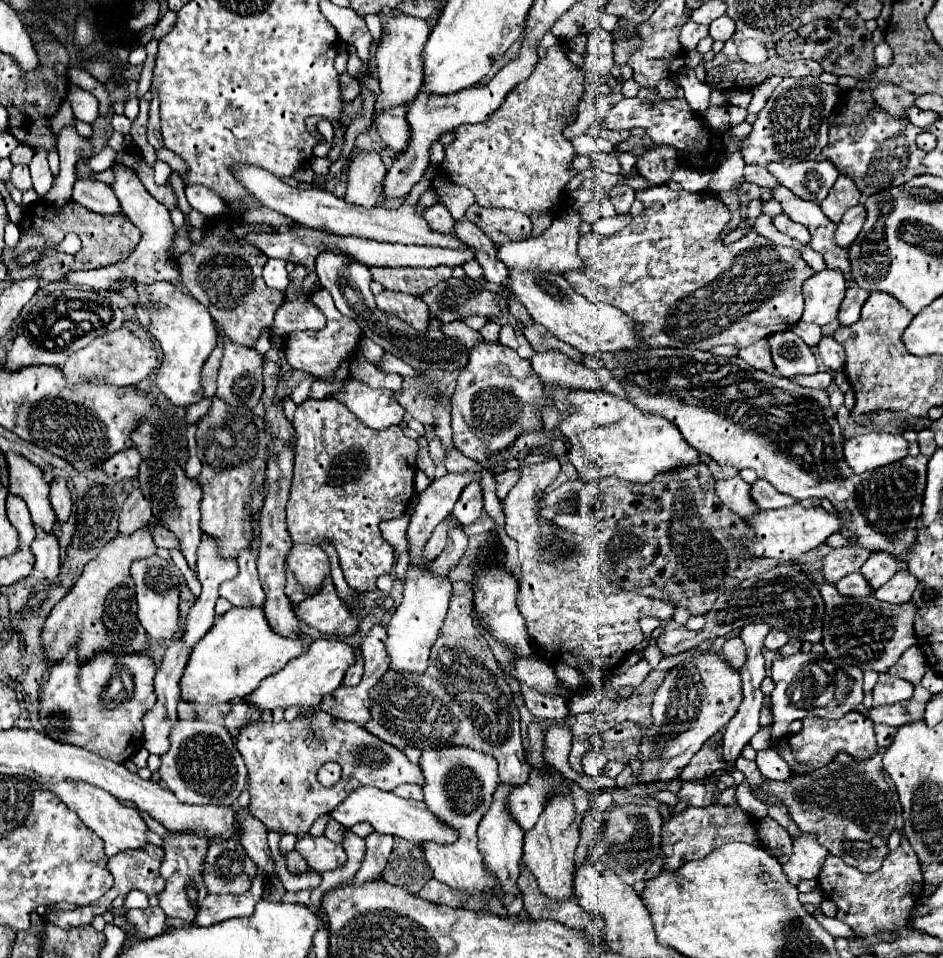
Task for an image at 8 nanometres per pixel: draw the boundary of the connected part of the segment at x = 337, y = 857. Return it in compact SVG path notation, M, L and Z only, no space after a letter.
M302 836L296 842L296 852L304 856L304 860L310 864L312 870L318 874L340 868L346 864L346 852L340 844L328 840L326 836Z

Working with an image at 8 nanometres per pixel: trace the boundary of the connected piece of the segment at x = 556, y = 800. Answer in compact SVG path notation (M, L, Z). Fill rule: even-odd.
M568 782L568 786L570 786L570 794L558 794L552 800L548 800L546 804L548 808L544 808L536 826L528 830L524 836L522 862L534 874L540 892L554 902L562 902L574 896L572 880L574 880L574 870L576 870L574 852L578 846L578 830L580 830L582 814L586 812L590 802L596 798L596 794L582 790L574 782Z

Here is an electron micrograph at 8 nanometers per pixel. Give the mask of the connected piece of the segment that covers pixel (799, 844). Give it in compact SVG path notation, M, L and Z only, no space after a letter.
M802 832L792 840L792 856L786 864L782 864L784 874L792 886L798 886L800 880L814 880L828 856L828 850L818 844L816 836L810 832Z

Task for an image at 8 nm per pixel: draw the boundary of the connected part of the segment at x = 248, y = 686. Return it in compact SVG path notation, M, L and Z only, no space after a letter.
M232 608L224 616L216 618L208 634L192 648L180 680L180 698L196 704L236 702L236 698L246 698L248 694L252 694L264 678L282 670L288 664L288 660L300 656L304 650L306 650L306 642L302 638L282 638L276 632L272 632L272 628L264 618L262 608Z

